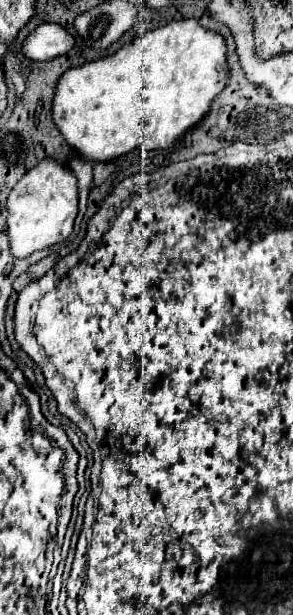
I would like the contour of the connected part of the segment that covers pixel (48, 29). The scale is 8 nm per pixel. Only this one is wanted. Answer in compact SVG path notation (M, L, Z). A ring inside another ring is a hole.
M41 24L23 42L23 56L33 62L43 62L69 52L75 38L65 32L59 24Z

